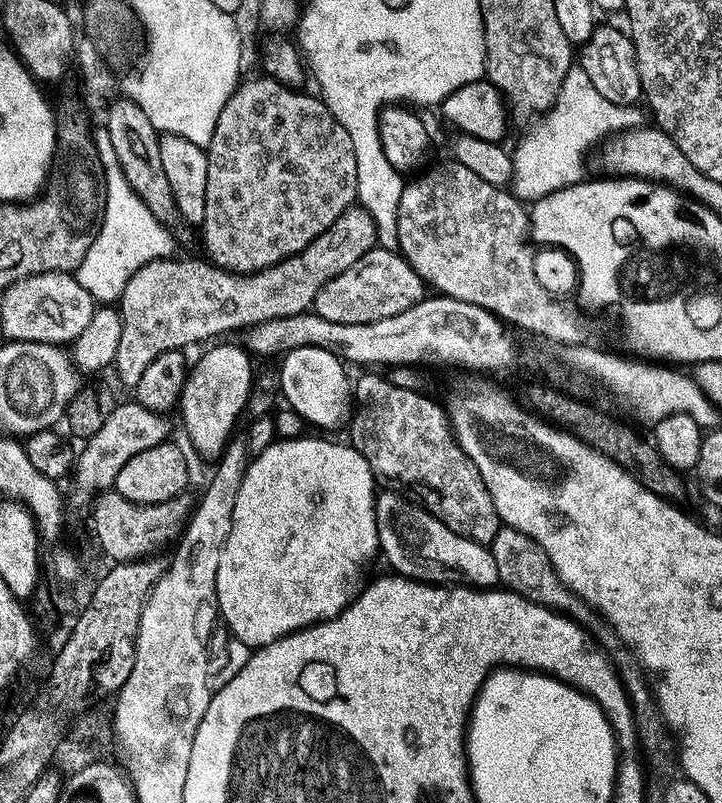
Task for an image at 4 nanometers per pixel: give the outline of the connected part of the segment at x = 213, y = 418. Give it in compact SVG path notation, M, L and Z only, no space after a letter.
M220 344L212 347L196 364L189 369L188 377L184 381L183 392L180 395L178 412L182 414L184 430L195 450L210 460L219 457L226 443L226 436L218 431L218 426L230 426L240 412L247 407L249 394L254 383L254 371L250 362L251 355L245 347L234 344Z

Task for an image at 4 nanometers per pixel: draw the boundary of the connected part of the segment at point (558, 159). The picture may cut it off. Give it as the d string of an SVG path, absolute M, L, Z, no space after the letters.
M574 64L563 79L562 86L556 95L555 102L538 123L526 136L517 142L512 153L512 182L511 191L517 200L521 202L535 202L541 200L546 194L554 194L563 188L569 188L572 184L581 183L585 179L584 159L588 156L588 148L595 149L605 138L614 136L618 132L624 132L627 128L637 127L641 123L639 107L627 104L615 104L607 98L602 98L598 90L594 90L590 78L578 64Z

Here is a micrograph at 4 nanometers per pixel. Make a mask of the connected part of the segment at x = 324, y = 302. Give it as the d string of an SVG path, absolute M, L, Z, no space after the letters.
M377 246L362 254L350 270L342 270L342 274L323 284L316 295L314 310L326 318L326 322L378 322L382 318L402 314L402 310L410 310L425 296L424 280L399 251Z

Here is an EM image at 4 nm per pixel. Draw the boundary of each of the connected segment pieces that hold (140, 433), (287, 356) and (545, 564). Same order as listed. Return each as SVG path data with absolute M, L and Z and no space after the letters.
M135 402L117 403L116 409L106 418L106 422L98 434L94 434L89 440L83 441L78 455L74 460L74 477L84 488L96 488L95 490L108 490L115 485L118 478L118 470L134 458L134 454L142 454L150 446L158 446L169 439L169 417L163 412L155 412L146 406Z
M302 346L283 353L284 365L278 368L278 388L288 404L308 424L316 428L347 425L354 411L354 388L348 384L345 365L334 354L314 346Z
M501 526L496 537L492 539L490 547L494 554L494 562L498 565L500 584L507 591L555 612L562 612L586 630L591 629L594 609L583 598L575 596L560 581L558 574L552 569L546 550L539 548L530 537L513 528Z

